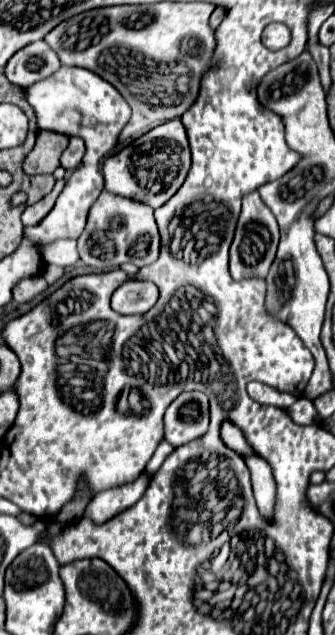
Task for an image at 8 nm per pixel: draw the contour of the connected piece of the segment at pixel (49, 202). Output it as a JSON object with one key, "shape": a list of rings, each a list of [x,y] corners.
{"shape":[[[58,180],[56,186],[54,186],[54,190],[52,190],[48,196],[44,196],[42,200],[38,200],[36,204],[28,206],[28,208],[22,212],[22,222],[24,222],[24,226],[34,226],[34,224],[38,224],[38,222],[52,210],[52,206],[54,206],[58,194],[62,192],[64,184],[66,184],[66,180]]]}

